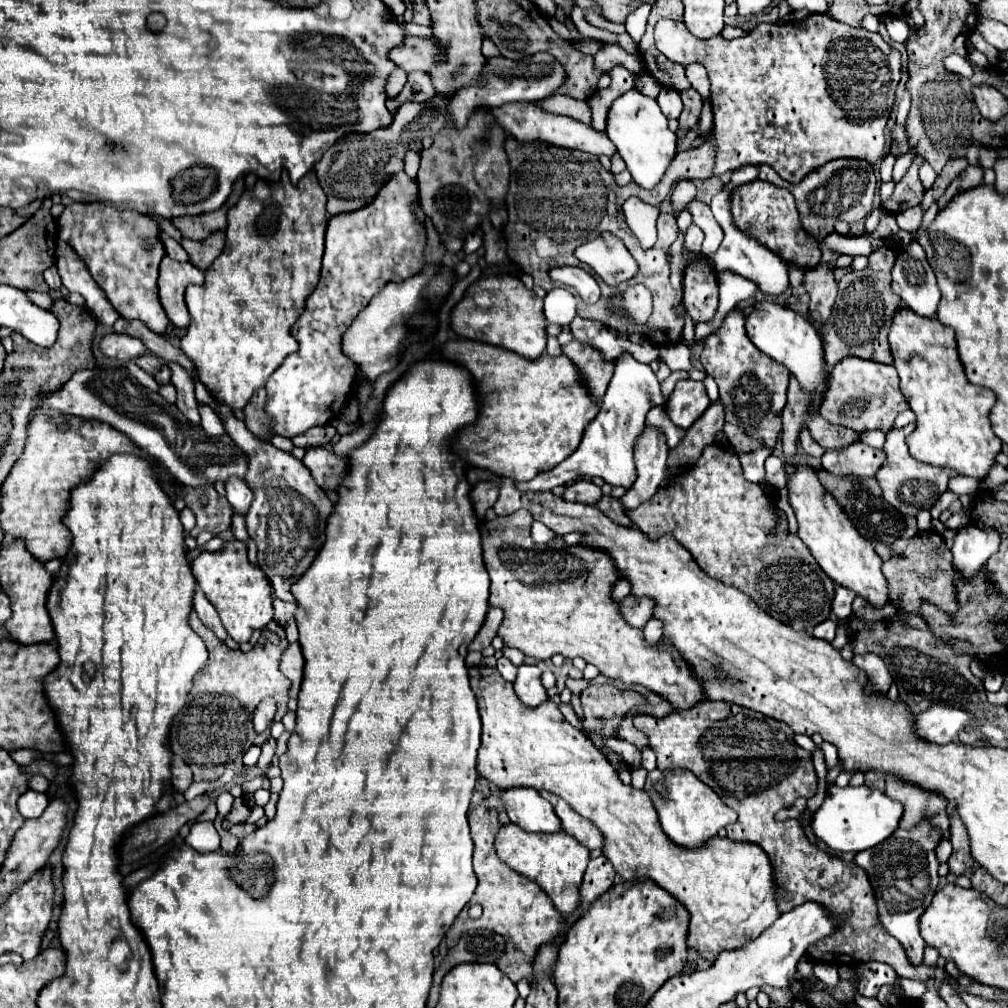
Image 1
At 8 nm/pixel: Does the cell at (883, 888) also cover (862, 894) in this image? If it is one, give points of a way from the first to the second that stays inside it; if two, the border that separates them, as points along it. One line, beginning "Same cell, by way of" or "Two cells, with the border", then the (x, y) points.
Two cells, with the border (854, 862), (868, 874), (870, 883), (874, 888), (882, 925), (890, 935), (898, 939), (906, 948), (906, 953), (911, 963)

